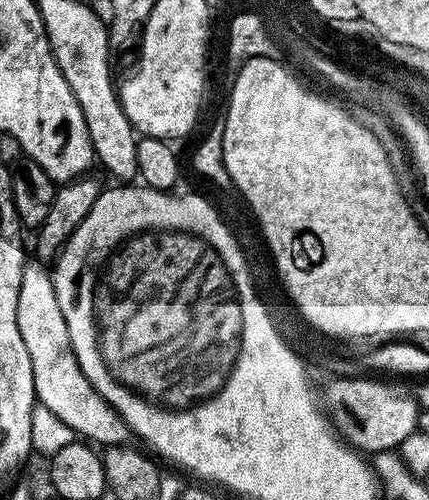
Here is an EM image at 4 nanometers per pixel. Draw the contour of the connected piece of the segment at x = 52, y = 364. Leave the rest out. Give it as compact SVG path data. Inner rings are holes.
M28 261L21 272L21 290L17 292L17 328L21 331L21 340L29 352L29 360L33 364L33 384L35 396L40 407L43 406L63 426L72 430L72 435L86 440L99 448L122 446L132 441L133 435L124 420L89 384L85 372L77 364L77 356L69 340L69 328L65 324L65 316L61 316L61 304L57 304L57 292L52 275L38 261Z

